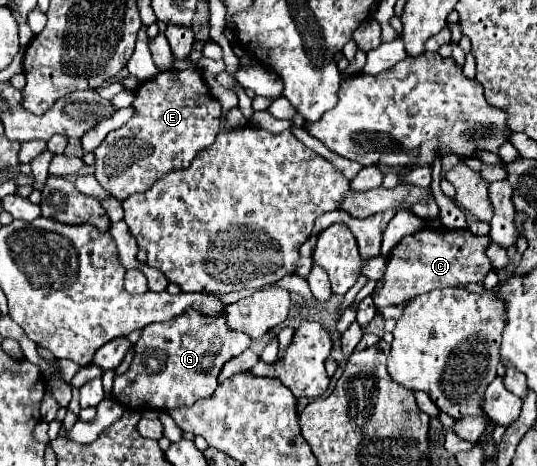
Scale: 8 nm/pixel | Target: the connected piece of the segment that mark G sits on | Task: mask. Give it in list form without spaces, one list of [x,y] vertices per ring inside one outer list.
[[[187,309],[183,315],[179,315],[177,319],[169,319],[165,323],[151,323],[149,327],[143,329],[139,341],[135,343],[135,355],[131,361],[131,367],[125,375],[115,377],[113,383],[113,399],[117,403],[121,403],[127,409],[159,409],[159,411],[167,411],[179,405],[193,405],[195,401],[213,395],[215,387],[217,387],[217,375],[221,371],[221,367],[241,355],[247,347],[251,345],[249,335],[237,333],[227,325],[227,317],[225,313],[211,317],[211,315],[201,315],[197,309]]]

